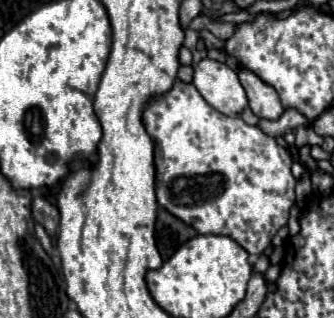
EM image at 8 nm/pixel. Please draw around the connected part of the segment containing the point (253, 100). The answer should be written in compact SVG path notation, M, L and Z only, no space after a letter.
M239 66L239 82L247 92L249 108L259 116L267 120L279 120L283 114L283 104L279 94L273 86L265 84L255 72L251 72L245 66Z

